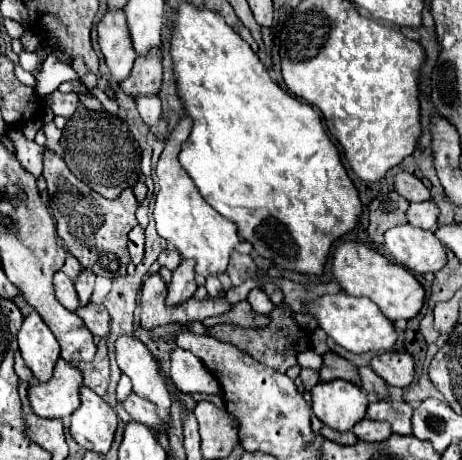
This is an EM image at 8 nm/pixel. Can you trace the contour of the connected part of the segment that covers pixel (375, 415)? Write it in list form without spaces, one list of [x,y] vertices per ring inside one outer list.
[[[404,400],[374,402],[368,406],[368,418],[388,422],[394,434],[412,434],[412,408]]]

